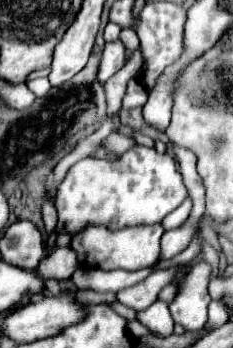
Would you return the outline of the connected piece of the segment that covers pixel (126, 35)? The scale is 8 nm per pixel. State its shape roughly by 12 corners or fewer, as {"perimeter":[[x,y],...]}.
{"perimeter":[[123,29],[119,35],[126,48],[127,61],[139,47],[135,31]]}

